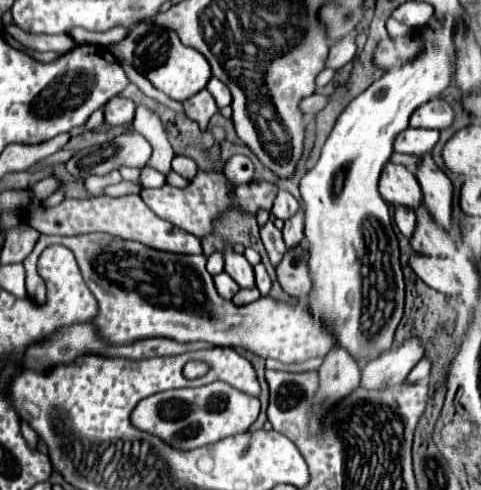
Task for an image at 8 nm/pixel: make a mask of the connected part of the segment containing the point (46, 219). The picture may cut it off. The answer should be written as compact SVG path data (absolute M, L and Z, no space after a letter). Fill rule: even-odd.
M140 194L110 198L110 196L98 196L98 198L66 198L58 206L42 208L36 206L30 212L28 224L36 228L40 234L62 234L62 236L76 236L86 232L108 232L112 236L120 236L124 240L136 240L144 242L146 246L152 246L156 250L168 250L168 252L186 252L186 254L198 254L202 252L200 240L194 234L188 234L184 230L178 230L174 224L162 220L156 216L146 202L140 198Z

